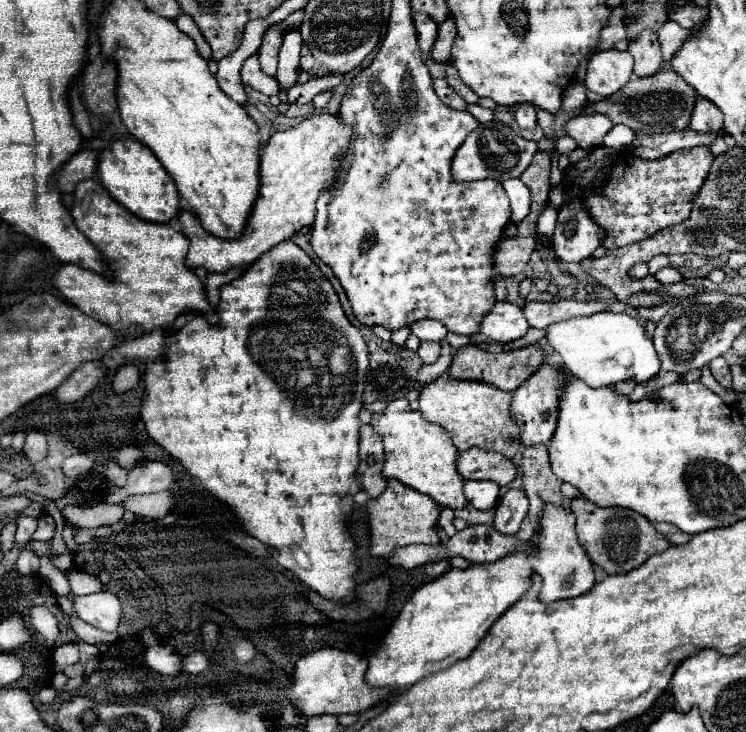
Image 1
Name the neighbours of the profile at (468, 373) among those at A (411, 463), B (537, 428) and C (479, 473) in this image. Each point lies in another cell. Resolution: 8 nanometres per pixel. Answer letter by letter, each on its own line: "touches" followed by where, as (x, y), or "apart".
A: apart
B: touches (527, 379)
C: apart

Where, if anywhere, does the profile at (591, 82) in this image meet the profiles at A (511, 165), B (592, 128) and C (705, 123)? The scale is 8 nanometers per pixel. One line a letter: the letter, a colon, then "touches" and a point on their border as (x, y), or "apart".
A: apart
B: apart
C: apart

